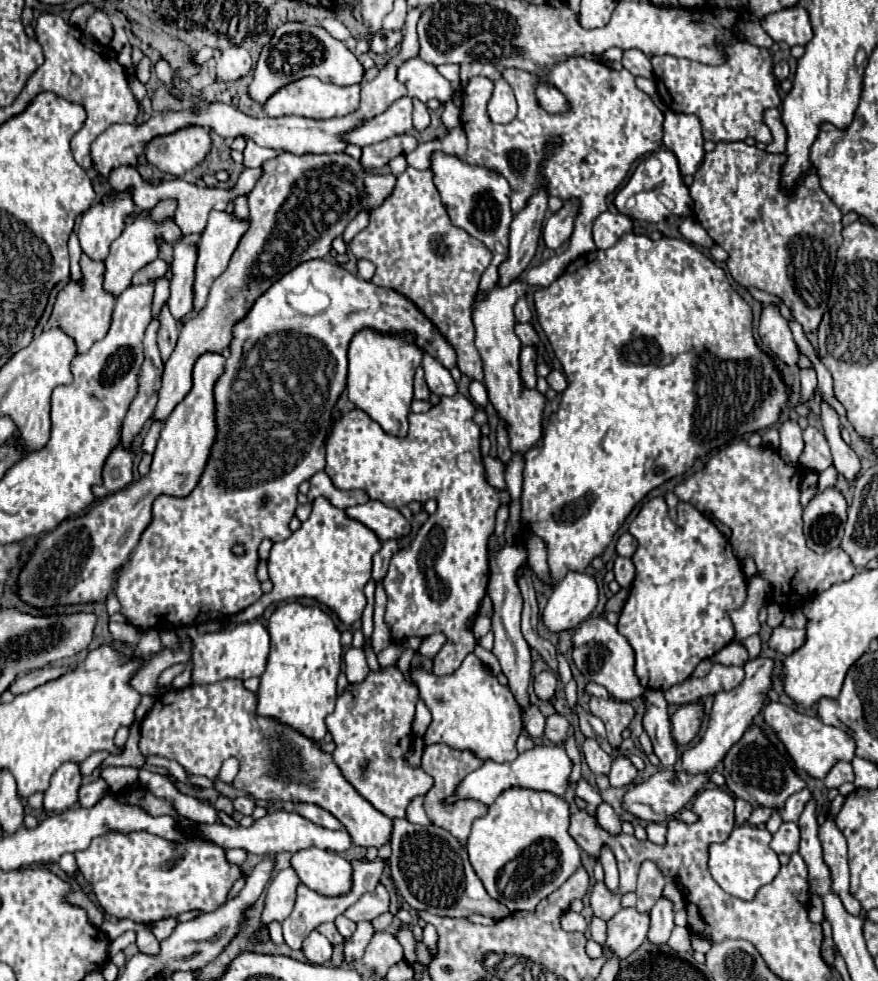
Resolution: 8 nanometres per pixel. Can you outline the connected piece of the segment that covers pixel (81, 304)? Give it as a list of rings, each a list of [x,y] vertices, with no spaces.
[[[86,253],[80,259],[80,267],[84,273],[84,287],[78,287],[78,283],[70,283],[60,291],[52,317],[48,321],[48,327],[62,327],[70,337],[76,339],[78,353],[86,353],[96,341],[100,341],[112,323],[112,309],[114,309],[114,295],[104,291],[104,261],[94,261]]]

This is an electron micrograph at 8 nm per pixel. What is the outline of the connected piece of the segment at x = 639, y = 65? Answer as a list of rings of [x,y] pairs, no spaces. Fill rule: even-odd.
[[[638,49],[624,51],[622,67],[624,67],[624,69],[628,69],[632,75],[640,75],[640,77],[648,77],[648,79],[652,79],[650,59],[648,59],[642,51],[638,51]]]

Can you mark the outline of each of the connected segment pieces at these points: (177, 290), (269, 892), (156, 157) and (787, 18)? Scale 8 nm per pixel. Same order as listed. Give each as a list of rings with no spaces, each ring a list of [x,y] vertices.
[[[192,233],[192,235],[184,235],[178,243],[174,243],[174,255],[172,255],[172,287],[170,287],[170,313],[174,315],[174,319],[178,321],[180,317],[184,317],[190,307],[192,307],[192,299],[194,299],[194,265],[196,265],[196,245],[198,245],[200,235]]]
[[[292,867],[282,869],[272,883],[266,889],[266,899],[264,899],[264,913],[262,913],[262,921],[268,925],[270,921],[282,921],[286,919],[292,909],[294,909],[294,901],[296,901],[296,887],[300,885],[300,877],[296,875],[296,871]]]
[[[186,127],[174,135],[162,135],[146,147],[146,159],[162,173],[180,177],[192,171],[210,153],[210,135],[204,127]]]
[[[798,3],[762,19],[762,29],[774,39],[792,45],[806,45],[812,39],[808,11]]]

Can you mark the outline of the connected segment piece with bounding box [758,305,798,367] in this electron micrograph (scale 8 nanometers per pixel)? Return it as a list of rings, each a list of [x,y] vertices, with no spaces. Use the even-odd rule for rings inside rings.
[[[766,305],[760,319],[760,339],[762,343],[772,351],[774,357],[782,359],[788,367],[796,365],[798,361],[798,347],[794,343],[792,331],[788,327],[788,321],[778,313],[776,307]]]

